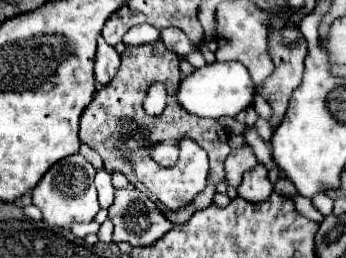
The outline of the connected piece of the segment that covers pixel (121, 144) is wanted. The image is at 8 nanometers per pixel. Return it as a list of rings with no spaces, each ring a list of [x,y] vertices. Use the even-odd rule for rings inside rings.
[[[160,39],[154,41],[154,43],[140,45],[140,47],[126,47],[126,51],[122,53],[122,65],[120,65],[116,77],[106,87],[96,91],[92,103],[84,109],[84,113],[80,117],[80,141],[90,145],[94,151],[100,153],[100,157],[104,159],[104,167],[108,171],[124,173],[128,177],[128,181],[140,191],[146,192],[148,190],[138,181],[134,171],[130,171],[130,163],[126,163],[126,155],[130,155],[130,151],[138,151],[138,147],[146,147],[150,151],[150,155],[176,155],[178,143],[184,137],[188,137],[188,139],[194,139],[208,153],[210,166],[208,184],[203,194],[197,196],[186,207],[175,211],[169,210],[156,197],[146,192],[148,197],[156,203],[165,216],[174,224],[182,224],[188,221],[195,211],[204,209],[212,204],[216,194],[216,185],[226,179],[224,177],[224,159],[230,153],[228,135],[226,135],[224,127],[216,119],[202,119],[202,117],[196,117],[196,115],[188,115],[178,105],[178,101],[174,97],[168,97],[168,103],[166,103],[166,109],[164,109],[162,115],[150,117],[150,115],[144,113],[142,99],[144,99],[148,87],[154,81],[160,81],[160,83],[164,83],[168,87],[176,87],[180,83],[178,63],[180,63],[178,55],[168,51]]]

